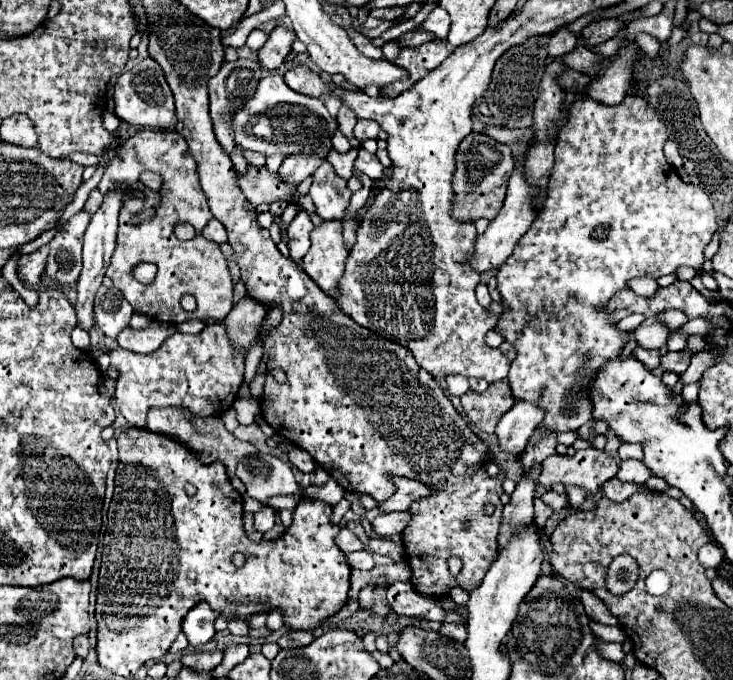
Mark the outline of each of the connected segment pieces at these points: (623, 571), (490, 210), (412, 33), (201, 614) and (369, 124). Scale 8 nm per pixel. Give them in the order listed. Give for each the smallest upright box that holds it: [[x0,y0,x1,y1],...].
[[606,555,638,596],[454,133,514,219],[398,27,436,47],[182,603,216,647],[354,119,380,143]]

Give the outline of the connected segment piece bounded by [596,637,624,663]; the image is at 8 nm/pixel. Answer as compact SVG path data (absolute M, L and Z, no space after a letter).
M596 637L596 649L606 657L606 659L612 659L612 661L624 661L624 651L622 651L622 645L618 643L606 643L606 641L600 641L600 637Z

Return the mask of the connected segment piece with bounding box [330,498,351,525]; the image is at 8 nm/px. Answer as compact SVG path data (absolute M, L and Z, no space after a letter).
M343 498L333 509L332 515L330 517L330 521L335 525L339 525L342 521L344 515L348 510L350 510L351 506L348 500Z

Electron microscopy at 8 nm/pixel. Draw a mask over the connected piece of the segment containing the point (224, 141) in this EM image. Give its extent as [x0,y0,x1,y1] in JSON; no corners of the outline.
[208,59,266,165]

